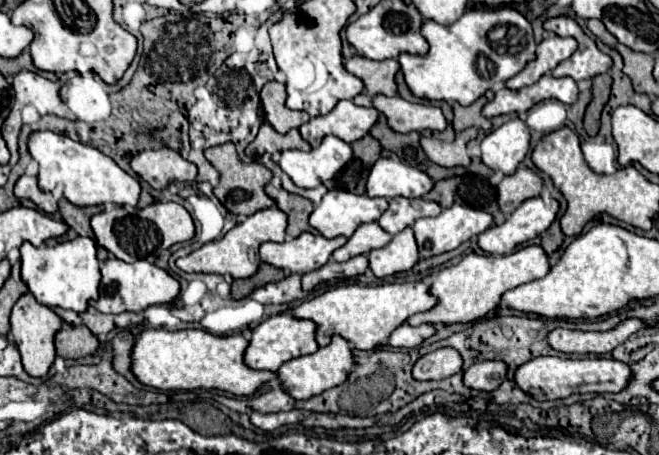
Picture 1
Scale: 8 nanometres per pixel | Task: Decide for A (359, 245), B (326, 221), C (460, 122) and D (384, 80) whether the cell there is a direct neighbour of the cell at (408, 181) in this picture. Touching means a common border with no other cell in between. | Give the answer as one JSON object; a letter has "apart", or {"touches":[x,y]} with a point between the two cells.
{"A":"apart","B":{"touches":[377,196]},"C":"apart","D":"apart"}

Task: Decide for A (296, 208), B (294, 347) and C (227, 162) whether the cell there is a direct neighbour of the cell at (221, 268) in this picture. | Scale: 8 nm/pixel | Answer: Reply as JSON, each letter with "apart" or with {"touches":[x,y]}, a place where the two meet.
{"A":{"touches":[286,216]},"B":"apart","C":{"touches":[261,209]}}

